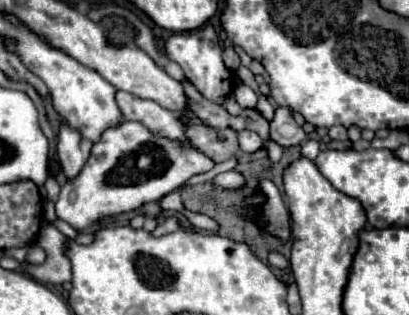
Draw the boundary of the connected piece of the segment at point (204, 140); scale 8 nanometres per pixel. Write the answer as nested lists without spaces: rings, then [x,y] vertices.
[[[185,125],[187,137],[193,141],[193,145],[207,153],[215,163],[227,161],[237,151],[237,131],[233,129],[215,129],[205,125]]]

